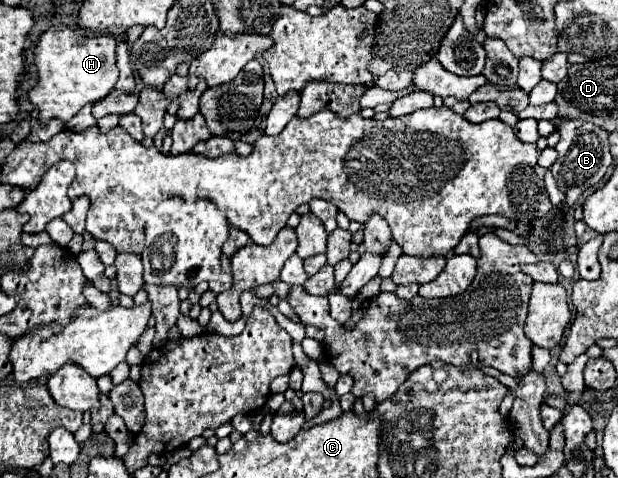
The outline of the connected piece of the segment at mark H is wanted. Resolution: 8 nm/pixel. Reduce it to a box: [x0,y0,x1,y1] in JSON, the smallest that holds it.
[30,25,118,125]

